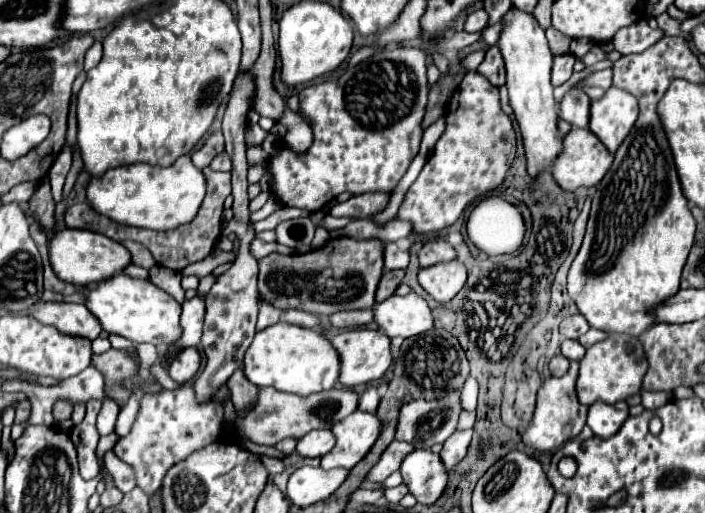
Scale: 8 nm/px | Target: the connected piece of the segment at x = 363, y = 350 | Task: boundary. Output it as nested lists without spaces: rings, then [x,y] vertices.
[[[350,329],[350,331],[342,331],[338,335],[332,337],[334,347],[338,349],[340,357],[342,357],[342,369],[340,369],[340,383],[344,387],[358,387],[358,385],[366,385],[370,381],[380,379],[386,369],[392,363],[392,351],[390,351],[390,337],[376,331],[376,329]]]

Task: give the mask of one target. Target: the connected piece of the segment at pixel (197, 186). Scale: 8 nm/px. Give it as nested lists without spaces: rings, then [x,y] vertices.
[[[190,155],[178,157],[170,167],[152,167],[146,163],[114,167],[114,169],[108,169],[104,177],[92,179],[88,185],[88,201],[98,213],[110,217],[112,221],[118,221],[124,225],[134,225],[134,227],[144,227],[144,229],[152,229],[152,231],[164,231],[164,229],[172,231],[180,225],[194,221],[194,217],[198,215],[198,209],[204,201],[204,195],[206,195],[206,177],[204,177],[202,169],[198,169],[192,163]]]

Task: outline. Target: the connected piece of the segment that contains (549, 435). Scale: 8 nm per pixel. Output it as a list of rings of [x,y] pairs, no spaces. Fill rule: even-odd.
[[[574,361],[568,369],[566,375],[562,377],[548,377],[540,391],[538,391],[538,401],[536,401],[536,411],[534,411],[534,417],[528,425],[528,429],[524,431],[522,435],[522,443],[526,447],[532,447],[536,451],[542,451],[542,453],[550,453],[554,449],[560,449],[570,437],[576,437],[582,427],[586,425],[586,413],[588,413],[588,407],[586,405],[580,405],[578,403],[578,397],[574,393],[574,381],[576,381],[576,373],[578,373],[578,363]],[[564,425],[572,425],[572,433],[570,435],[564,435],[562,433],[562,427]]]

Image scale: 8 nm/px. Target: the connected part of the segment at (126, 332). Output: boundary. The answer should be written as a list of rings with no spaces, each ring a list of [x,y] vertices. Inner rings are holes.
[[[126,273],[114,275],[110,281],[102,281],[90,289],[86,305],[98,317],[104,331],[118,333],[130,339],[134,345],[152,343],[160,351],[166,351],[174,341],[182,337],[182,327],[178,323],[182,313],[180,303],[146,279],[134,279]]]

